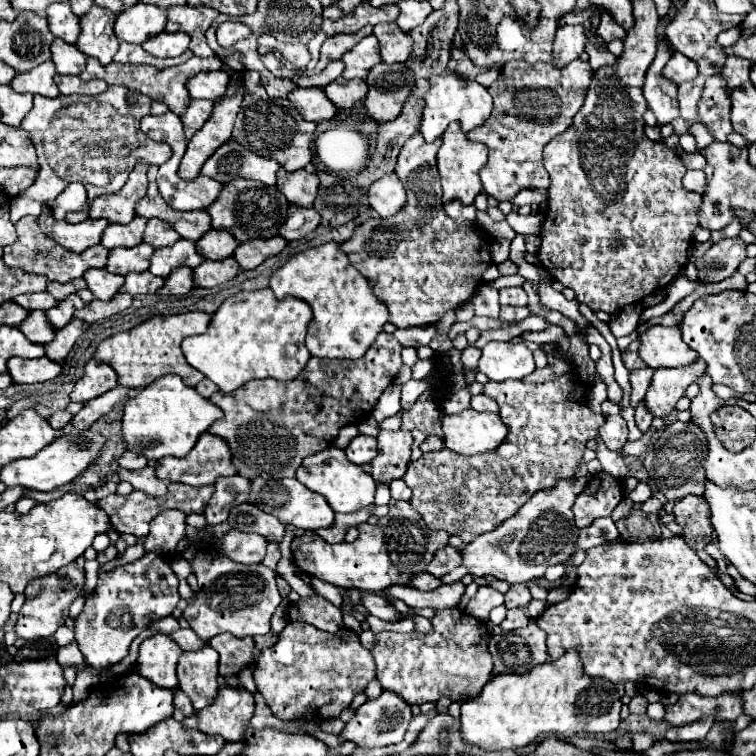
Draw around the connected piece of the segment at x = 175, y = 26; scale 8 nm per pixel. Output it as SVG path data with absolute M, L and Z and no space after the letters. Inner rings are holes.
M191 5L171 7L167 11L165 31L167 33L187 33L191 37L189 49L197 57L211 57L215 53L205 43L205 31L209 29L209 25L215 21L217 15L219 13L213 7L191 7Z

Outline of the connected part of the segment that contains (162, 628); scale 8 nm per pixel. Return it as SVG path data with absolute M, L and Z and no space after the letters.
M163 617L163 619L159 619L159 621L155 621L155 623L151 623L151 627L149 627L149 631L157 631L157 633L167 633L167 635L171 635L171 633L175 633L179 629L179 621L175 619L175 617Z

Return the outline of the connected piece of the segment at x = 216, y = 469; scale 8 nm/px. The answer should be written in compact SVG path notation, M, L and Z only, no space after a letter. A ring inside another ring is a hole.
M203 433L195 447L185 457L163 457L157 463L159 479L207 479L207 483L199 481L177 481L189 483L193 487L213 485L219 477L237 475L235 465L231 463L231 449L225 439L219 439L211 433Z

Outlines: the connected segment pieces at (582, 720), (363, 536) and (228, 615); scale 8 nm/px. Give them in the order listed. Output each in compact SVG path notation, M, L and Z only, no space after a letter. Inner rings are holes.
M567 651L557 661L535 665L529 673L495 675L479 695L461 705L461 737L485 751L519 749L539 735L601 735L619 727L621 697L609 681L595 681L583 673L579 655Z
M397 501L391 511L379 519L377 525L361 523L359 535L355 541L347 543L327 543L317 533L305 533L291 541L293 561L299 571L313 575L321 581L327 581L339 589L359 589L367 591L367 587L353 585L369 585L369 591L379 593L389 585L405 585L417 573L425 571L437 551L449 541L445 531L431 531L425 527L423 517L411 507L409 501Z
M215 549L201 551L193 561L193 573L197 575L199 591L189 599L189 607L183 617L189 621L191 629L199 639L209 641L219 633L233 633L235 637L257 637L269 633L269 621L281 595L275 587L275 573L265 565L241 565L233 563Z

